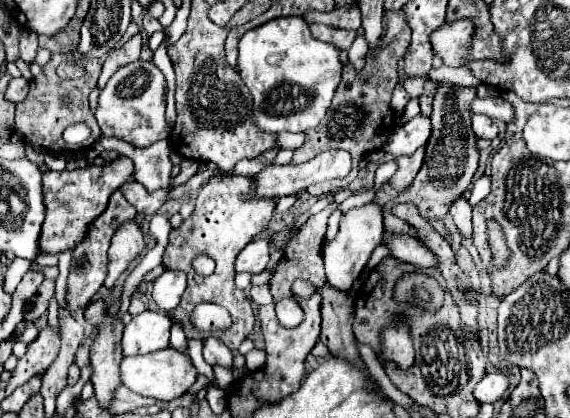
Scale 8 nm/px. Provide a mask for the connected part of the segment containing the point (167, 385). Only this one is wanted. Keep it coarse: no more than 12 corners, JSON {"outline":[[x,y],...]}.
{"outline":[[173,347],[123,357],[121,383],[155,401],[181,397],[197,379]]}

